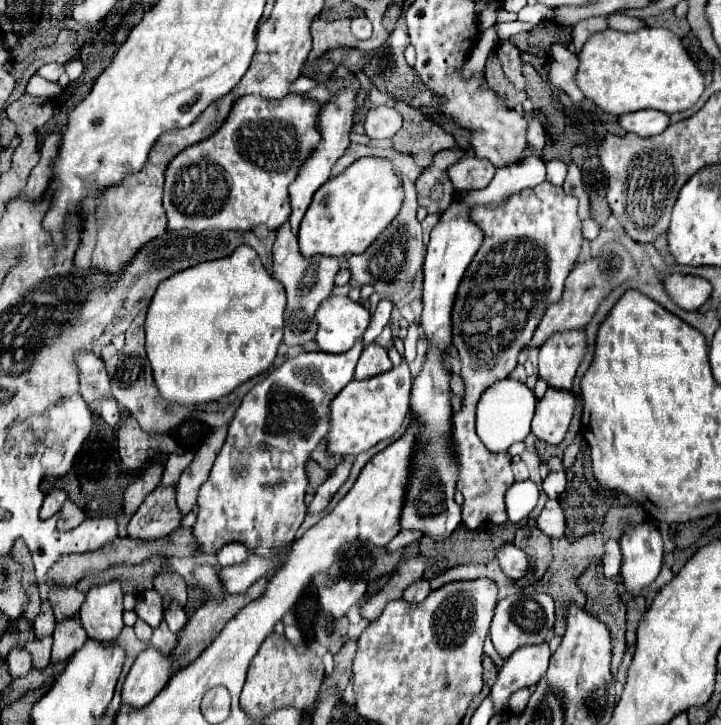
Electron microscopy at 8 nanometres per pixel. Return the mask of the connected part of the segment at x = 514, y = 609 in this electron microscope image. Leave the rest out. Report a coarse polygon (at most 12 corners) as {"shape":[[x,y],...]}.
{"shape":[[549,594],[499,600],[491,640],[505,660],[543,644],[555,624]]}

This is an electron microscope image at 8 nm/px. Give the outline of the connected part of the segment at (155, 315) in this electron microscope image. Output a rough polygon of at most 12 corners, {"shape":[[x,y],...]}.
{"shape":[[253,248],[163,280],[159,396],[203,404],[265,374],[285,288]]}

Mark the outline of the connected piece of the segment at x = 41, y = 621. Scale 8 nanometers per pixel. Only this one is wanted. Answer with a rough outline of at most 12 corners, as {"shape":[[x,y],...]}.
{"shape":[[41,604],[41,614],[33,622],[37,638],[47,638],[55,630],[51,604]]}

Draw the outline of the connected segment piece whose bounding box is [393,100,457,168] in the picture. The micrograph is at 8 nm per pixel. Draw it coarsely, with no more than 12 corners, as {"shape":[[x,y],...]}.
{"shape":[[395,102],[403,128],[393,146],[427,168],[457,142],[407,102]]}

